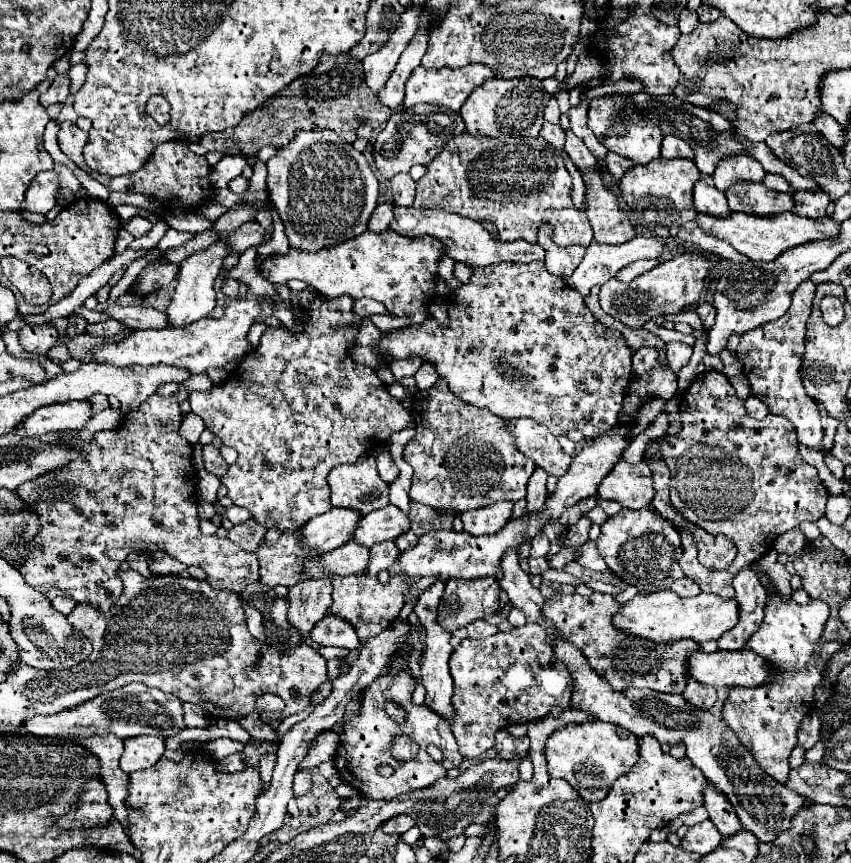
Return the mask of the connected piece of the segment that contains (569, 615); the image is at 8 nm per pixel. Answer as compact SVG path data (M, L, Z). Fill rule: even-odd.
M557 592L553 598L545 602L545 616L553 620L557 630L569 642L581 648L589 664L613 686L613 690L625 690L633 686L679 694L687 682L685 676L687 654L697 650L699 646L695 642L675 642L667 646L627 636L611 624L611 616L615 612L619 612L619 604L613 600L613 596L601 592L593 592L589 598L579 594L567 596L563 592Z

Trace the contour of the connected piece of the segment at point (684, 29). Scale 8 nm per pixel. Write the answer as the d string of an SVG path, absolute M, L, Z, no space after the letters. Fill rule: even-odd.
M685 8L681 14L679 14L679 30L681 34L691 34L699 24L699 18L697 18L697 12L693 8Z

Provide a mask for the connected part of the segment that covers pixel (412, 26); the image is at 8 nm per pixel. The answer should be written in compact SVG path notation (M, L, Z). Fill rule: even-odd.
M413 4L413 6L405 8L405 12L401 14L401 26L389 36L389 42L385 42L385 46L381 46L381 50L369 54L363 60L365 80L373 94L377 94L377 90L383 88L383 84L395 70L397 58L401 56L405 46L409 46L409 38L413 38L413 34L417 34L419 16L421 16L421 6Z

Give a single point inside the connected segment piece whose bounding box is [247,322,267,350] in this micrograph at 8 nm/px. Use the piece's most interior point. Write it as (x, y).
(257, 329)

